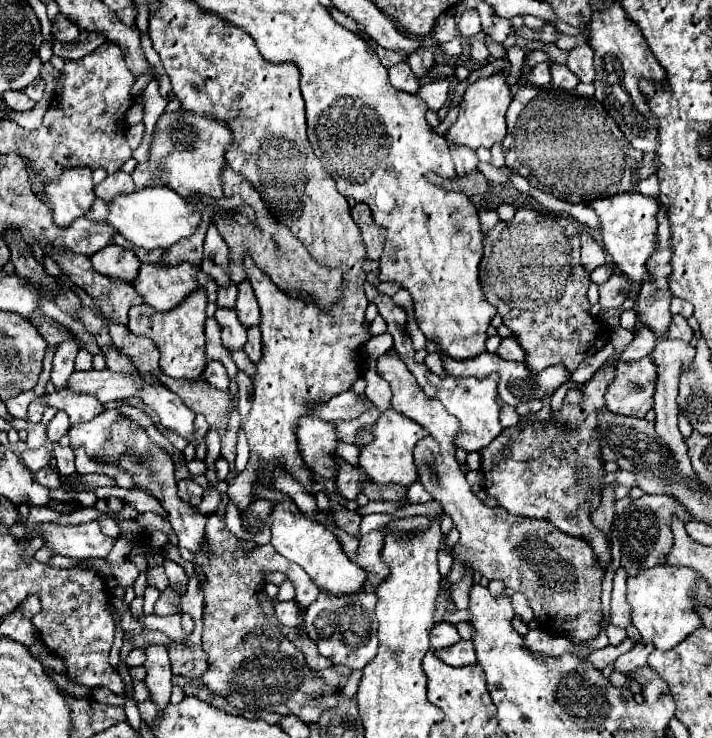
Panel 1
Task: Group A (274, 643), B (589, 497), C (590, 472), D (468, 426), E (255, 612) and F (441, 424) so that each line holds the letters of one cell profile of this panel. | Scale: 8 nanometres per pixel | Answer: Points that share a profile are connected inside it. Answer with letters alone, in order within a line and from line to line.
A E
B C
D
F

